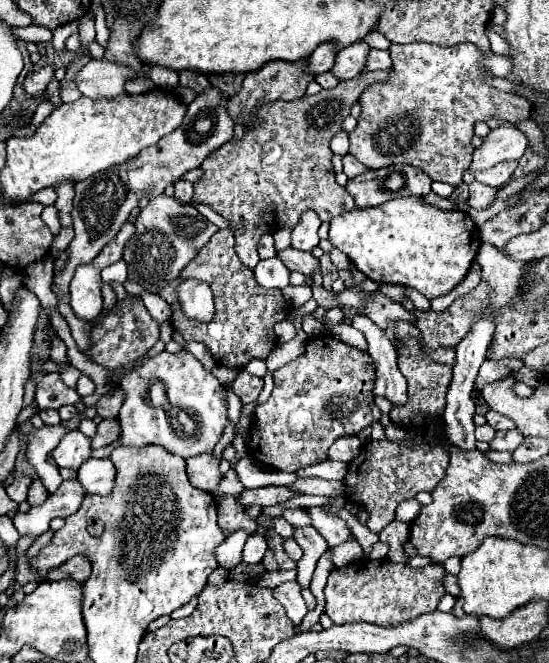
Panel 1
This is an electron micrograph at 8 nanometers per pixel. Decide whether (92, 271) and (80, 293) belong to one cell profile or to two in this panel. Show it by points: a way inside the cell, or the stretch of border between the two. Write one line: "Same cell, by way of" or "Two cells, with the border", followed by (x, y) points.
Same cell, by way of (83, 282)

